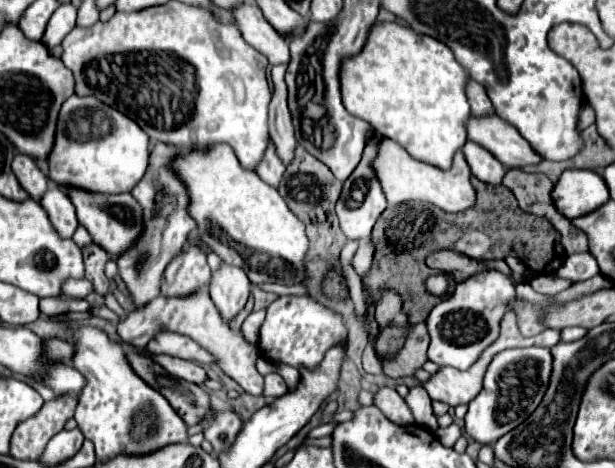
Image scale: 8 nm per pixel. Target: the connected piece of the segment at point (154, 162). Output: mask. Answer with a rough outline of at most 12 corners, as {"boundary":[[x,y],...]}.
{"boundary":[[156,142],[132,190],[144,234],[116,258],[132,304],[160,294],[164,268],[194,232],[188,192]]}

